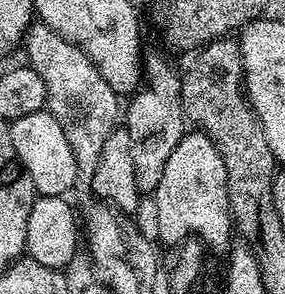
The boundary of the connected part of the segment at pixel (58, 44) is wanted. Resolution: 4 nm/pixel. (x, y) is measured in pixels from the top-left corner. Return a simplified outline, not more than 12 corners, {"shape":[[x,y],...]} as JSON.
{"shape":[[31,24],[46,109],[93,182],[119,94],[80,47]]}

